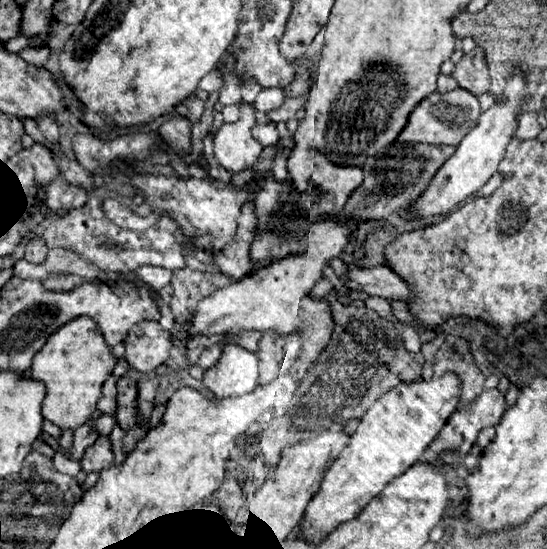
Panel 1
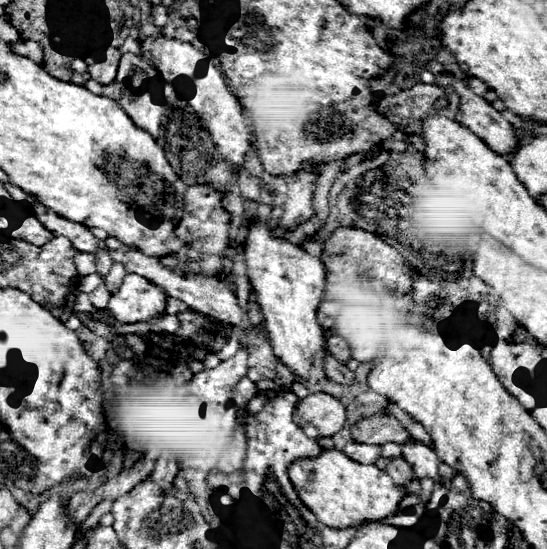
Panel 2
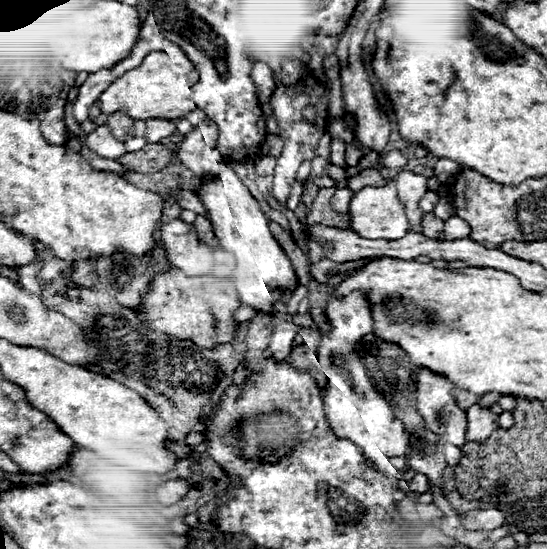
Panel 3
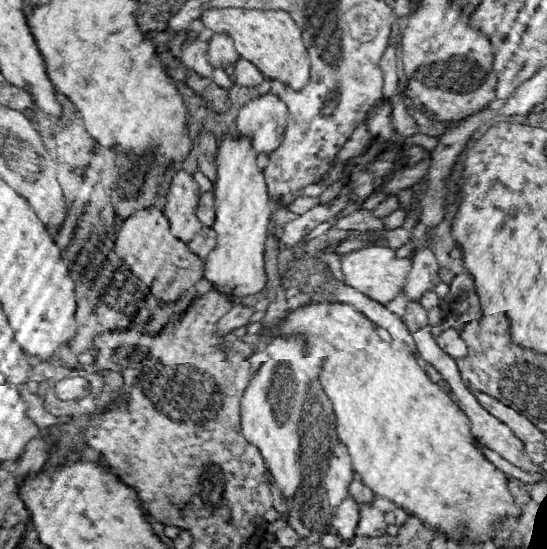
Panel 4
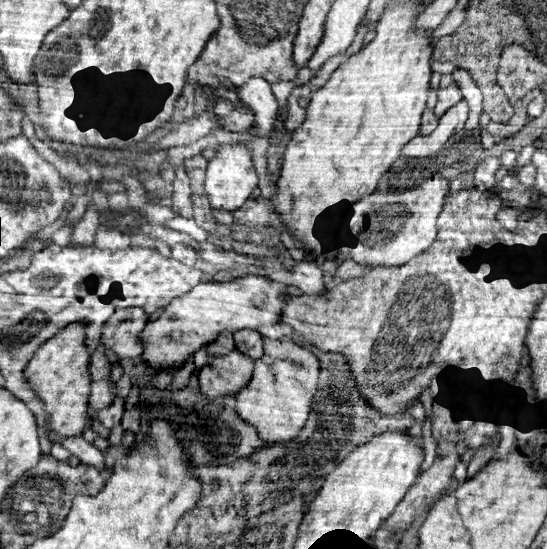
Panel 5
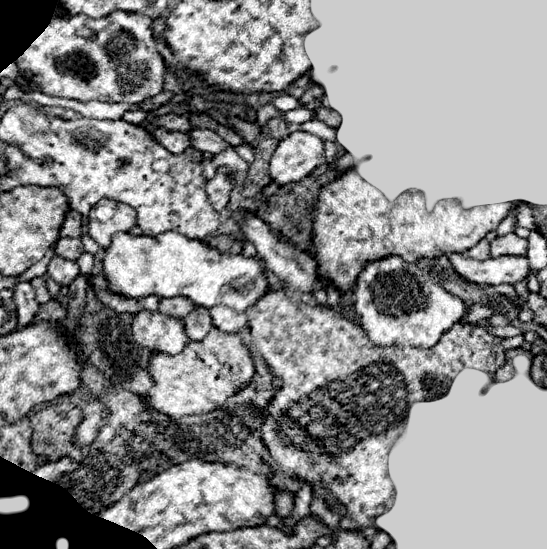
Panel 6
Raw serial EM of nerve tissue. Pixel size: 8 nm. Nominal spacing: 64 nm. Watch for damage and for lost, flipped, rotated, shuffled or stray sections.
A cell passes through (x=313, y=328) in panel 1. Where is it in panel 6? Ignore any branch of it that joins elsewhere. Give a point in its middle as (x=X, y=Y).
(x=195, y=382)

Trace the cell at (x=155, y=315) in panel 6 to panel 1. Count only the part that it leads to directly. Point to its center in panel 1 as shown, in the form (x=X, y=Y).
(x=238, y=373)

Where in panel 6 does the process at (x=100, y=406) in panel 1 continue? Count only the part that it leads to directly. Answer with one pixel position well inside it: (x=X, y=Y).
(x=73, y=224)

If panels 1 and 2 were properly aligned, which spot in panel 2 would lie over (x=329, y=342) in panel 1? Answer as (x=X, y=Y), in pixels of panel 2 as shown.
(x=365, y=230)

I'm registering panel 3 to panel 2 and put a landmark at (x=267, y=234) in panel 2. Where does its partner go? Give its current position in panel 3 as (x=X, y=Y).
(x=289, y=304)

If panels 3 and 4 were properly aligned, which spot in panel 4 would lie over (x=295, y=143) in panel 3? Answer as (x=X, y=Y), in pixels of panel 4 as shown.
(x=342, y=193)

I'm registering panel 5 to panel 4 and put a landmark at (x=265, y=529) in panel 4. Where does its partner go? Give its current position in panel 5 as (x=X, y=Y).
(x=497, y=183)

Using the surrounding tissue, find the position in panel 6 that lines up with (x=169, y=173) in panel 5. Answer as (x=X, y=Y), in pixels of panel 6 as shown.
(x=256, y=121)

